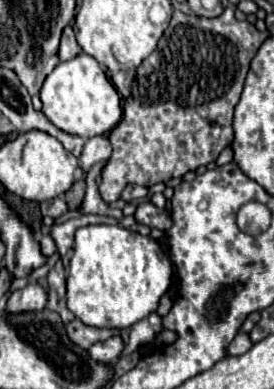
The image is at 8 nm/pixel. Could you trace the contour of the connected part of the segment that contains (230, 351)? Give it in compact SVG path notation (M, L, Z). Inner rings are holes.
M239 331L239 335L227 347L227 355L243 355L245 351L249 351L251 345L253 345L253 341L249 339L249 335L243 335L243 331Z

